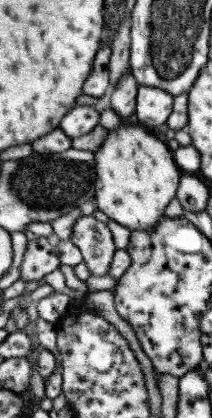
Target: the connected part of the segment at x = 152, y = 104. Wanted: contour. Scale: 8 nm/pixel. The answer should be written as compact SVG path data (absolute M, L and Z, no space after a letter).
M139 85L133 119L148 129L160 127L168 122L173 102L171 93L164 92L161 88Z

